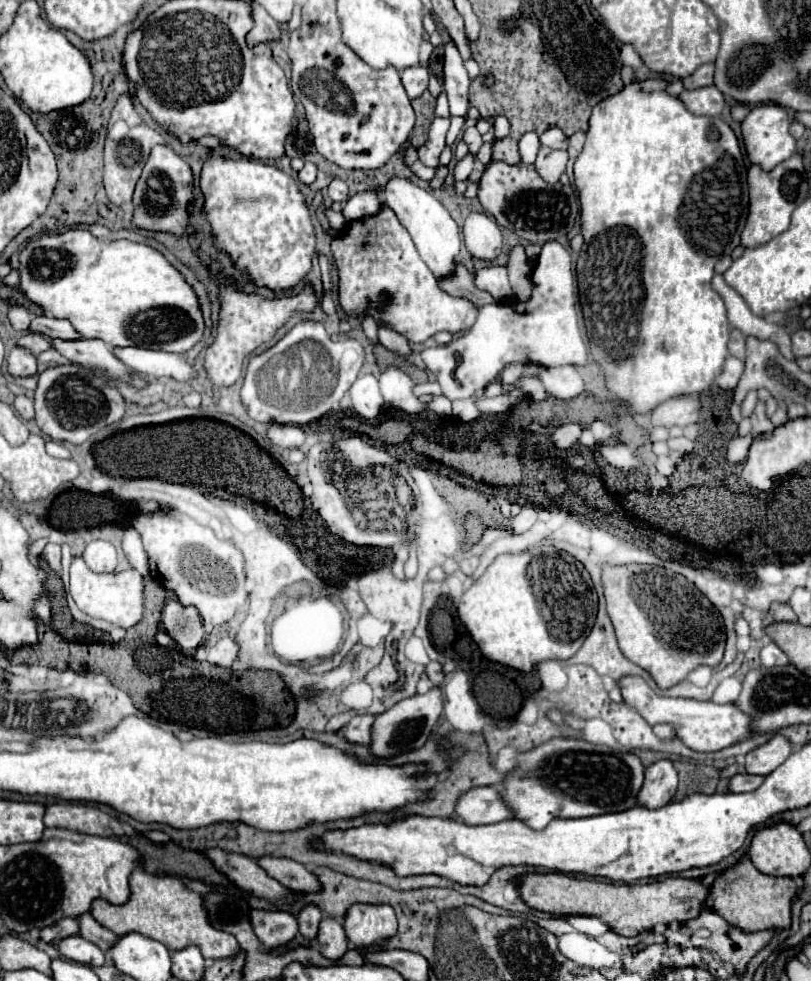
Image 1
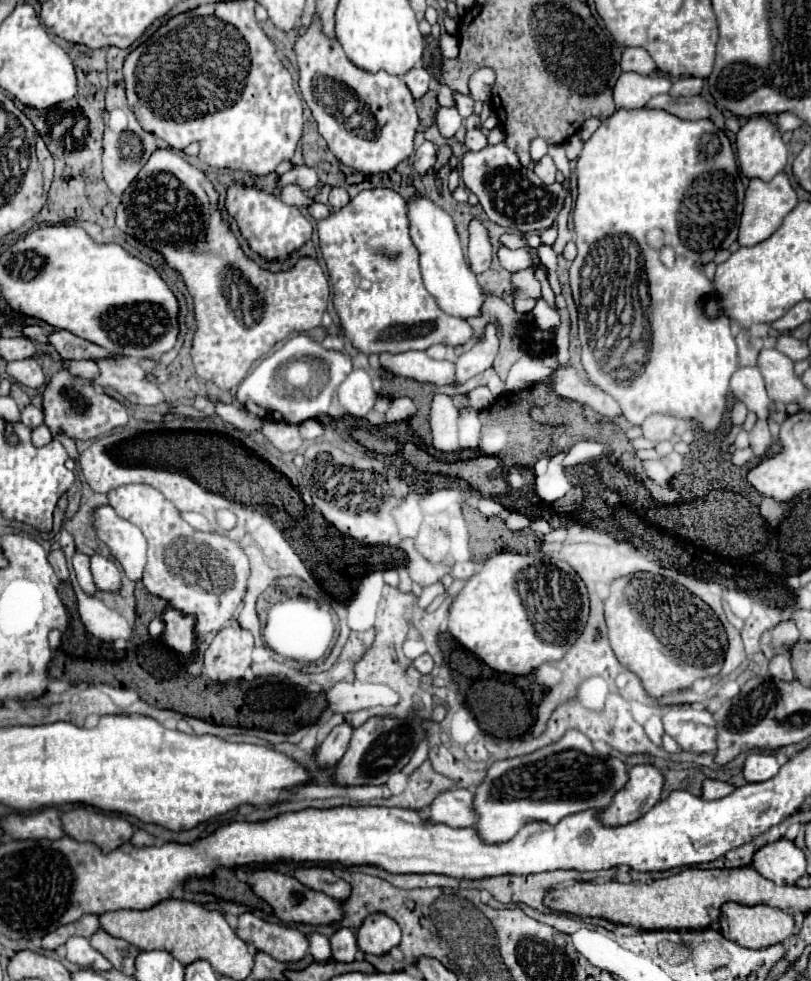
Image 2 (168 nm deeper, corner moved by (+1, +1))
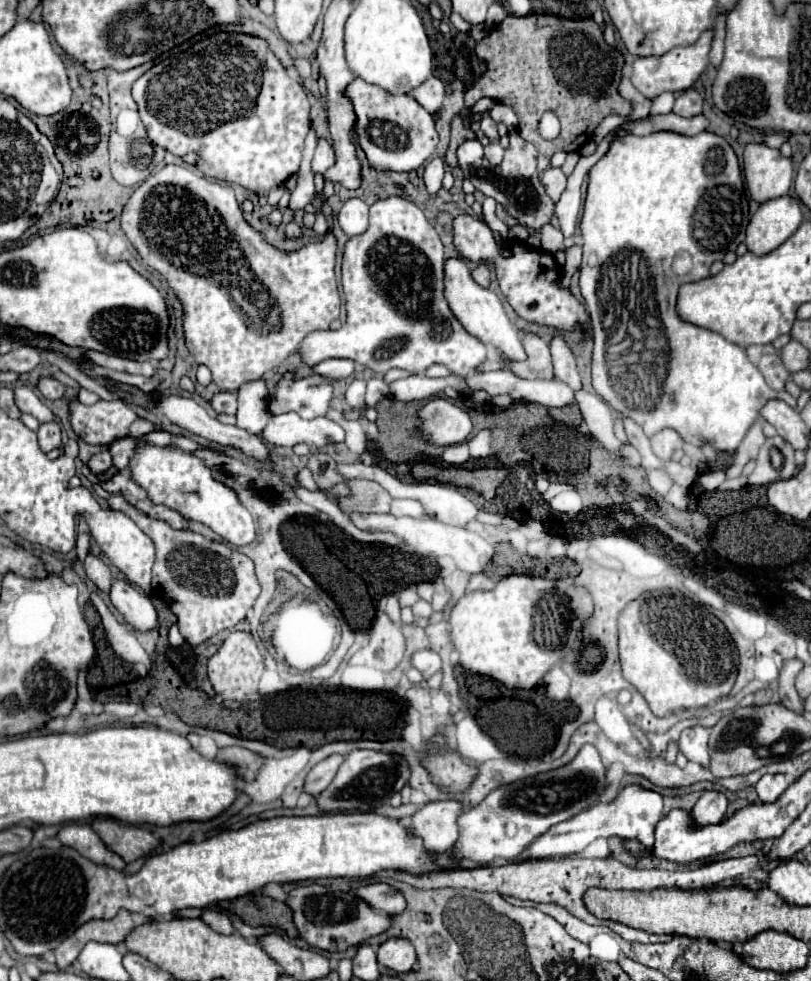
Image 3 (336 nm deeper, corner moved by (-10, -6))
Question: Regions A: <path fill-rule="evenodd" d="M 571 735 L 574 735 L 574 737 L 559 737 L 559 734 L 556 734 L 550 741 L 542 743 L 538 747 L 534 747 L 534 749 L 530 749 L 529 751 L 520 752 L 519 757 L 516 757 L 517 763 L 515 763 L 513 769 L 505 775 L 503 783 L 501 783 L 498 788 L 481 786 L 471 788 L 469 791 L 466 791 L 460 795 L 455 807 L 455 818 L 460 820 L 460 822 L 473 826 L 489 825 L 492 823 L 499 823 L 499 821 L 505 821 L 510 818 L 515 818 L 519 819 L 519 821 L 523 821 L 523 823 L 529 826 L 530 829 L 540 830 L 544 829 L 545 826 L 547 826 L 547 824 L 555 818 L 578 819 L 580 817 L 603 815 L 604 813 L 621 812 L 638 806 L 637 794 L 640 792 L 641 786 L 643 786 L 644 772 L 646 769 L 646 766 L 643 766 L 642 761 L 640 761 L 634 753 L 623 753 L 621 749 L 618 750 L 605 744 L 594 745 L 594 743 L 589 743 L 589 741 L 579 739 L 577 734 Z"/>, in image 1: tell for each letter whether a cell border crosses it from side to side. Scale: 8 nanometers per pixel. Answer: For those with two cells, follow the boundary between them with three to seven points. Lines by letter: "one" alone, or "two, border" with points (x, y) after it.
A: two, border (498, 788), (502, 800), (512, 812), (513, 817)

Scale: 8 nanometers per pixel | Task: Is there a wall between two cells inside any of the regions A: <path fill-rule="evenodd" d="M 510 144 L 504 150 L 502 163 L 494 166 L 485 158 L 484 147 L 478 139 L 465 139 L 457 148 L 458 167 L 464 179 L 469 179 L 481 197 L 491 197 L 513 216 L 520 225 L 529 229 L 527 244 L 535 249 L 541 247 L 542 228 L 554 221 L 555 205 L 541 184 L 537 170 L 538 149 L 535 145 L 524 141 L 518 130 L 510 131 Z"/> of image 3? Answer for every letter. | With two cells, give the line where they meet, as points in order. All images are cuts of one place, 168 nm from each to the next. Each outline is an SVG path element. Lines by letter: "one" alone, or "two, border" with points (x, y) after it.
A: one

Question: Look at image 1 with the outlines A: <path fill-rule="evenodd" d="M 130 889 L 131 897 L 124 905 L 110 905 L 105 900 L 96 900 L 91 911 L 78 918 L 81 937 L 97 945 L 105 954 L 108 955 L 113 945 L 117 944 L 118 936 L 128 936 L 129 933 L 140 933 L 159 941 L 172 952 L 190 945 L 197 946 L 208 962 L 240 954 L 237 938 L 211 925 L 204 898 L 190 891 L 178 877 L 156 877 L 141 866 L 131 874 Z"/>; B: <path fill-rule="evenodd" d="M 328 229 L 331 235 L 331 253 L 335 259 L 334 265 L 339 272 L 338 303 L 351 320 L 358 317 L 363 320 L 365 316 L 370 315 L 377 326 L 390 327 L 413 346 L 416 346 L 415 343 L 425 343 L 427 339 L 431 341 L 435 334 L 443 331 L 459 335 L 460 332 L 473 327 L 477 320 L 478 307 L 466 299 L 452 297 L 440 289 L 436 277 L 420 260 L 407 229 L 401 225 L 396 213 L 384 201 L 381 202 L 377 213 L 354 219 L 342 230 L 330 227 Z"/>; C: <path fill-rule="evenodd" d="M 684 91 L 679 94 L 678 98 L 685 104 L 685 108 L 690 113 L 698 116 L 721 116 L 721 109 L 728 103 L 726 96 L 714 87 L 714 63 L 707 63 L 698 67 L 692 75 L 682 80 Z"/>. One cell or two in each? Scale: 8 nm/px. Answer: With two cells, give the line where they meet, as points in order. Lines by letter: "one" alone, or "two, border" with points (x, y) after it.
A: two, border (90, 911), (90, 914), (96, 920), (118, 935)
B: one
C: two, border (713, 85), (698, 88), (684, 90)

